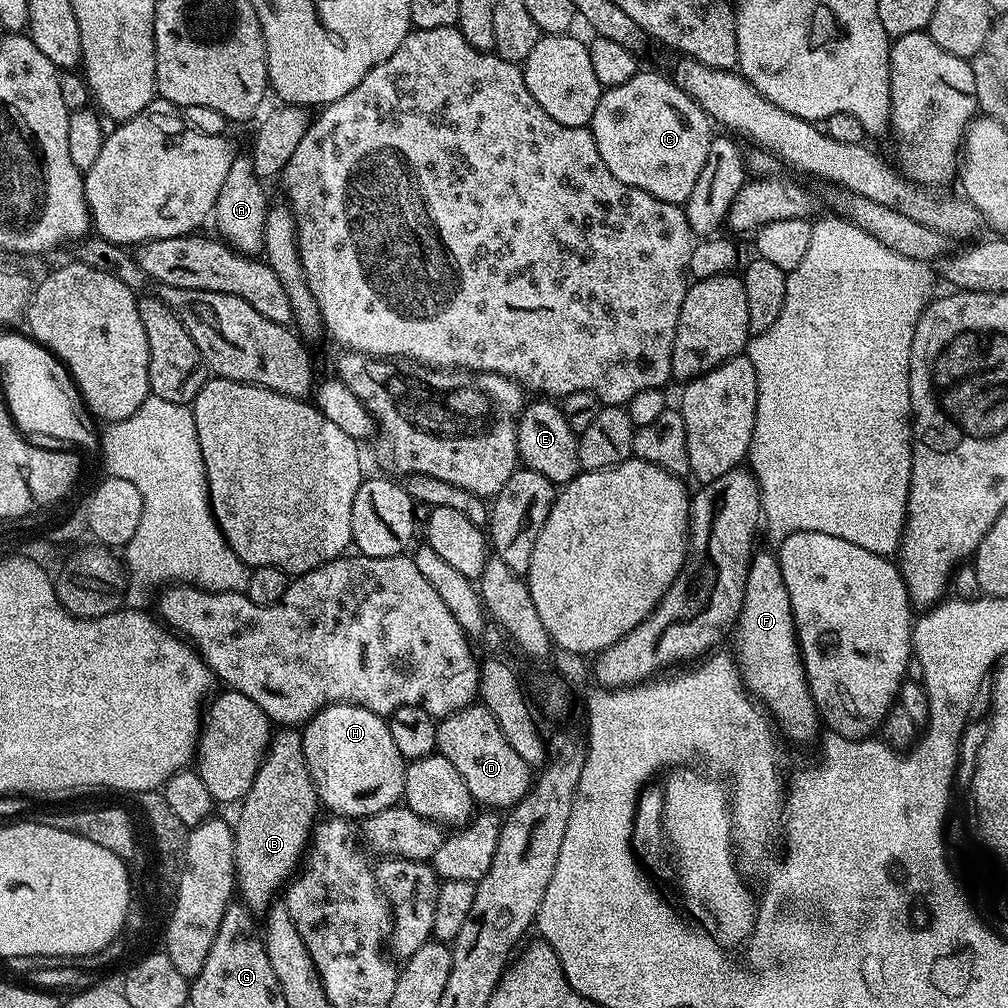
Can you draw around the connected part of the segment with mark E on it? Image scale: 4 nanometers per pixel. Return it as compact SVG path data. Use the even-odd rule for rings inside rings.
M536 398L520 413L520 420L516 423L518 430L518 450L523 467L541 472L553 485L569 484L581 471L578 450L576 449L577 433L566 422L559 403L548 398Z

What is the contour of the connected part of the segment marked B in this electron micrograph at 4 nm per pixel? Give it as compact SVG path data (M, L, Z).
M284 726L273 731L268 741L267 755L261 762L258 774L239 808L240 817L234 820L234 835L232 837L234 858L236 859L234 888L239 899L247 904L249 909L264 910L272 900L277 899L278 893L287 885L293 873L297 871L310 843L314 821L317 819L316 787L312 785L308 768L304 764L302 735L295 727Z

